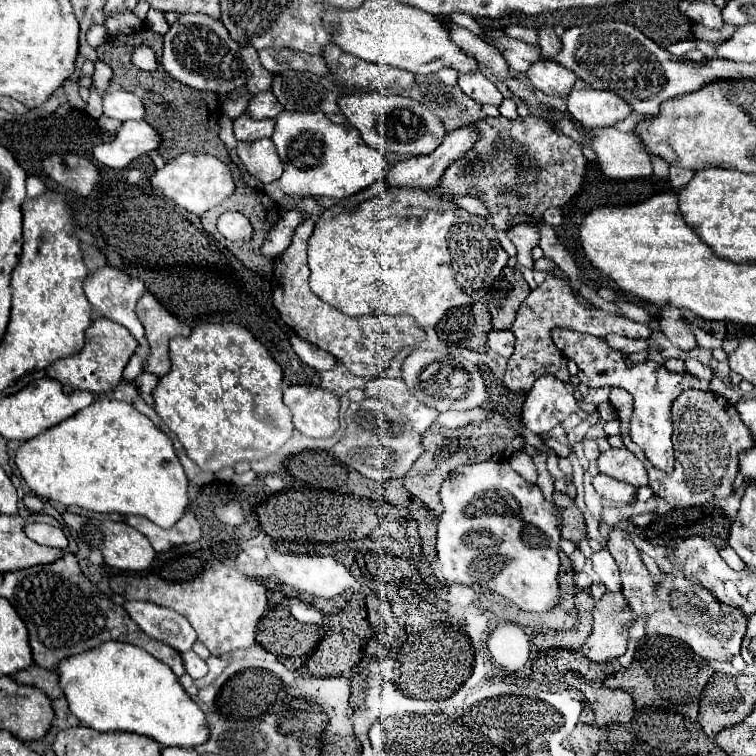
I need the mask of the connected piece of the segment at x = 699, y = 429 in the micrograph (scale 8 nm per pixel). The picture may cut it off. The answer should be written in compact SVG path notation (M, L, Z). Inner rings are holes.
M611 389L609 403L619 413L621 423L621 437L625 447L643 461L649 485L653 487L655 495L665 499L671 507L701 507L703 503L725 499L733 491L733 481L737 475L737 455L743 449L749 449L755 445L749 429L739 419L735 407L727 403L721 395L715 395L711 391L683 391L675 403L673 403L673 447L675 447L675 469L671 475L663 475L657 471L650 461L643 455L640 447L633 441L625 441L625 435L629 435L629 425L625 421L625 415L629 417L633 413L633 401L623 389Z

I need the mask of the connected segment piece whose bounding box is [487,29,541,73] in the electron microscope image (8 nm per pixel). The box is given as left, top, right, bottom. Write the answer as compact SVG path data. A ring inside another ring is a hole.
M489 29L487 31L487 43L495 45L503 53L507 65L513 67L513 71L525 73L535 61L541 59L539 45L527 45L523 41L515 41L513 37L507 37L503 31Z

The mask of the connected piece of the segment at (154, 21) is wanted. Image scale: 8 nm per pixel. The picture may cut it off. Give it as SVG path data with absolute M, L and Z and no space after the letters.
M149 9L145 23L147 23L147 27L149 27L151 31L155 31L155 33L161 35L161 37L169 31L169 25L167 25L167 21L163 19L163 13L159 13L159 11L155 11L155 9Z

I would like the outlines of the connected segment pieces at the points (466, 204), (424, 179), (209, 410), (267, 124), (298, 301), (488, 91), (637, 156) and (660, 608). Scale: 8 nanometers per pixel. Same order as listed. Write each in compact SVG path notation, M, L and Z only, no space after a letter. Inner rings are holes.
M455 195L453 202L459 205L459 207L467 209L471 214L481 217L489 216L487 207L485 207L485 204L478 197L472 195Z
M461 127L449 135L445 135L443 143L429 155L409 157L405 161L397 161L389 169L387 187L401 187L401 189L419 189L431 191L439 185L443 171L465 155L467 149L473 147L477 133L471 127Z
M199 323L189 337L171 339L171 371L159 379L153 399L157 415L177 435L189 459L203 471L215 473L239 461L265 459L291 437L291 411L285 407L283 397L287 387L293 385L285 383L285 373L249 329L235 323Z
M239 115L233 121L233 133L237 141L255 141L263 137L271 137L273 133L273 119L263 119L263 121L253 121L249 115Z
M303 221L293 235L293 243L287 251L283 251L275 259L275 289L273 289L273 305L279 311L281 319L305 341L317 345L319 349L337 357L351 373L371 377L379 377L389 367L393 355L397 355L403 347L415 345L419 341L417 323L411 317L389 317L389 315L365 315L365 317L349 317L337 311L335 307L323 303L309 289L309 267L307 267L307 241L313 231L313 221Z
M481 71L471 73L471 75L459 75L459 87L479 105L499 107L503 101L503 95L499 93L499 89Z
M615 127L595 129L589 133L593 137L593 149L597 153L597 161L601 171L611 179L637 179L647 177L653 173L649 153L645 151L645 145L641 139L637 139L637 133L623 133Z
M613 529L609 533L607 549L601 549L599 553L591 555L593 569L609 591L621 591L621 585L623 585L623 597L633 615L633 623L639 619L645 619L647 635L675 637L689 643L693 651L707 661L712 668L715 668L715 665L731 663L731 659L739 655L741 641L745 637L747 621L749 621L749 617L741 609L715 601L715 597L711 597L711 593L707 593L707 589L703 589L695 581L695 577L691 579L685 575L679 575L673 579L665 577L663 583L657 587L657 583L653 581L653 575L649 573L647 565L643 563L639 555L639 549L631 543L631 537L623 529ZM727 643L731 643L731 651Z

